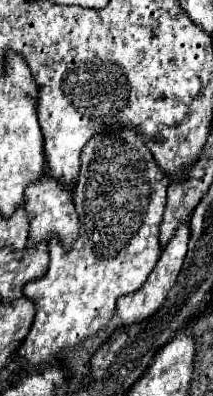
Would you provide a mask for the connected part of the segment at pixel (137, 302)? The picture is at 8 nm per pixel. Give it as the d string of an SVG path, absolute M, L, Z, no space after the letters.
M183 222L181 226L177 226L173 238L169 240L169 244L165 246L159 262L155 264L153 272L149 274L147 282L133 294L125 294L119 298L117 302L117 316L125 322L125 324L135 324L135 322L141 322L141 320L147 320L151 314L155 314L155 310L163 304L167 292L173 288L175 280L177 280L177 274L181 272L181 266L183 266L183 260L185 260L185 254L187 254L187 244L189 244L189 236L191 236L191 228L189 228L189 222Z

